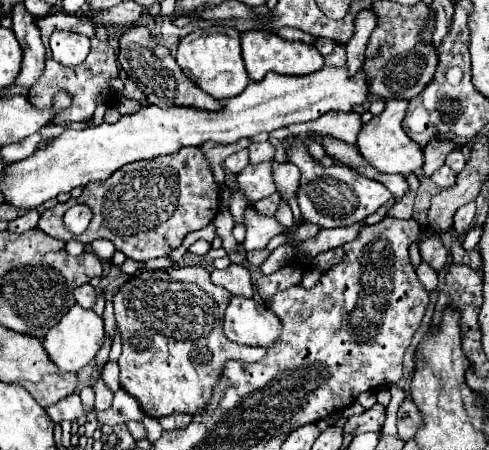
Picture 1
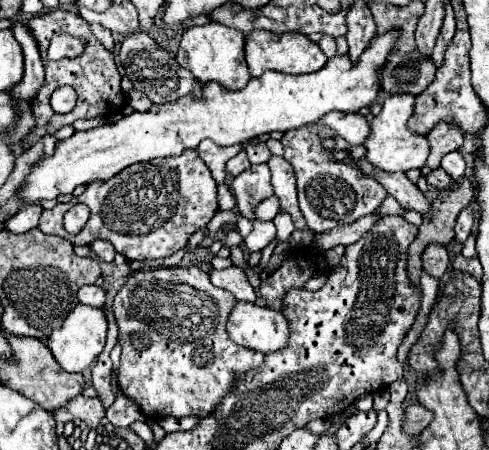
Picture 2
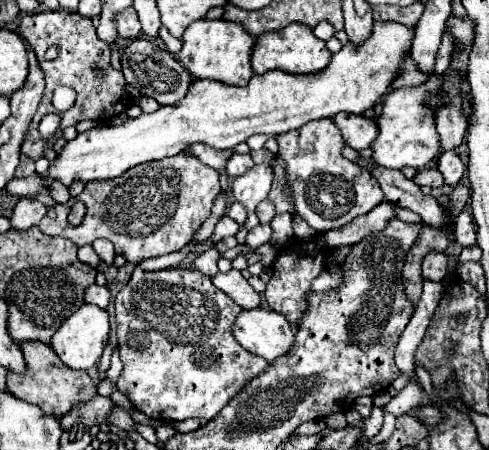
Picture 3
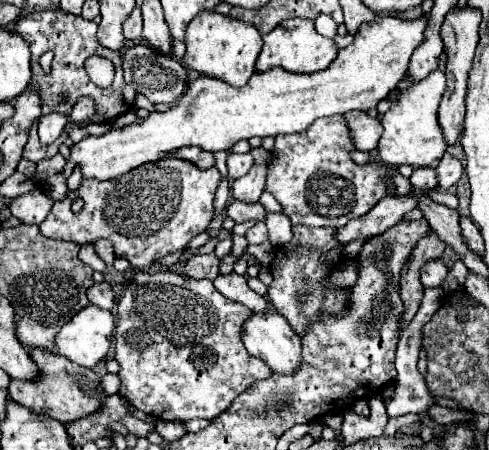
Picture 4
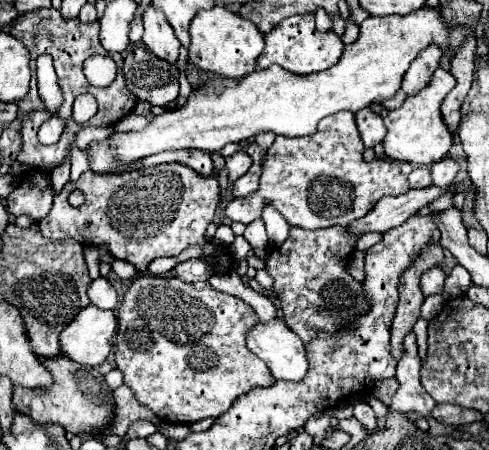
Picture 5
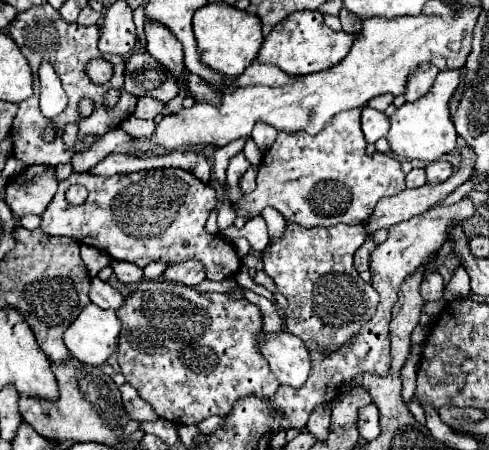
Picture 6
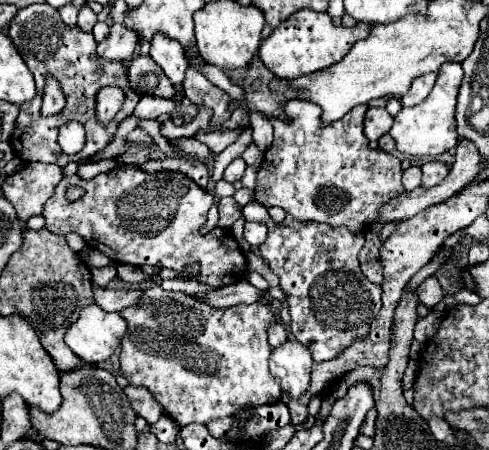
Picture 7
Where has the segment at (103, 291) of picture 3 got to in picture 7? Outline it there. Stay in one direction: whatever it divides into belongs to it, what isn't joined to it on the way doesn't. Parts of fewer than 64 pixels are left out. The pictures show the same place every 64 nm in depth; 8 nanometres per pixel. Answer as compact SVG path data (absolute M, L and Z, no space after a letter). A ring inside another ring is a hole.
M94 286L94 300L106 312L122 312L128 306L136 306L138 300L144 296L144 290L108 290Z

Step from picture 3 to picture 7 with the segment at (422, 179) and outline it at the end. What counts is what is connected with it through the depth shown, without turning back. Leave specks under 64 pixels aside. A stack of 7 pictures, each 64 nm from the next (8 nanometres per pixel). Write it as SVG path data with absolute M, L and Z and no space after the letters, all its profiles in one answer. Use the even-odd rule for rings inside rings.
M410 166L408 170L402 172L402 184L406 190L414 190L420 186L420 168L418 166Z

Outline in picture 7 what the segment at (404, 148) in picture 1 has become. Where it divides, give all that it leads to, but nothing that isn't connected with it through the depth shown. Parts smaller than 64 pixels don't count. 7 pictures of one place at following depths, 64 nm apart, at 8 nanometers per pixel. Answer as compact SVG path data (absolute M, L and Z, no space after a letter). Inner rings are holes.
M444 62L440 66L438 80L432 92L428 94L428 100L412 108L402 108L402 112L394 118L394 124L390 128L390 134L396 140L398 152L408 154L408 156L438 156L446 150L452 150L458 144L456 96L458 96L462 76L464 72L458 62Z

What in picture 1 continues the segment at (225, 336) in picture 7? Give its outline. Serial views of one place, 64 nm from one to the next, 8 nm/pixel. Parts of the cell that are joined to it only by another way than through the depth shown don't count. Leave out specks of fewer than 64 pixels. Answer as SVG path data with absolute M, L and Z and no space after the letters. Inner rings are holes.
M200 266L186 268L168 268L168 270L144 270L132 276L116 294L114 294L114 314L116 326L122 338L120 354L120 386L132 394L146 416L162 418L170 414L190 414L202 412L220 382L222 368L228 360L258 362L264 358L264 348L248 348L236 342L230 342L222 332L222 312L226 310L232 294L226 288L214 286L210 282L210 272Z

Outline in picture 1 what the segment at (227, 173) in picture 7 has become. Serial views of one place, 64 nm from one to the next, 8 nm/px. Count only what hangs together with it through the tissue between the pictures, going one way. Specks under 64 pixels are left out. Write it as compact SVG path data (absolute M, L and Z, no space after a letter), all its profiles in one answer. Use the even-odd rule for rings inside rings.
M240 150L240 152L232 154L232 156L224 162L224 166L228 168L228 172L232 172L232 174L242 172L248 164L250 164L250 160L248 160L248 150Z

